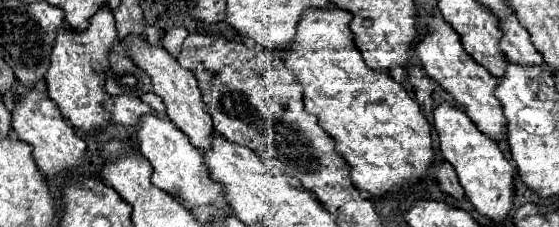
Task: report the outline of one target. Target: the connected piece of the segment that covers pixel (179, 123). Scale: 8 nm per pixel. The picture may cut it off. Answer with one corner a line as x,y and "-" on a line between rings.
130,35
126,41
124,41
124,47
128,49
130,53
130,59
150,75
152,79
152,87
154,87
154,93
160,95
166,103
166,113
168,113
168,119
180,129
184,131
188,137
190,137
190,143
202,151
206,149
212,149
212,137
216,135
214,131
214,125
212,125
212,117
202,101
202,95
200,95
200,89
194,81
194,75
188,71
188,69
182,69
178,65
178,61
162,47
162,45
150,45
148,41
142,41
140,37
136,35

